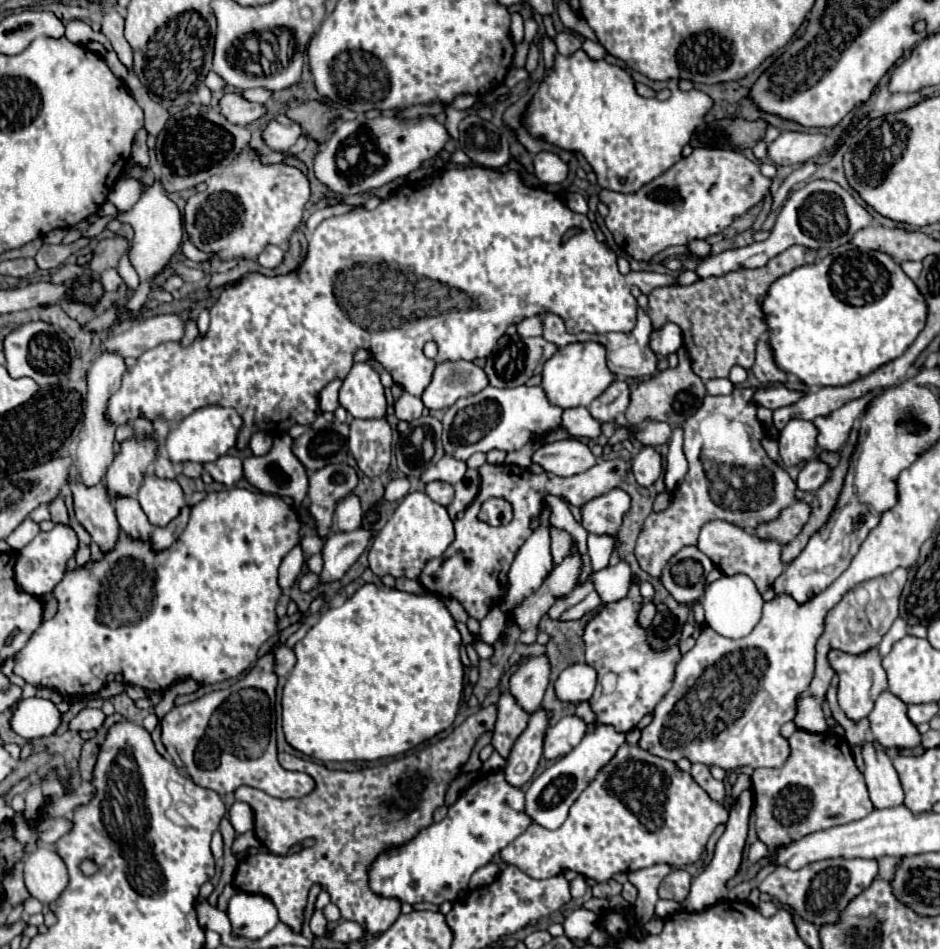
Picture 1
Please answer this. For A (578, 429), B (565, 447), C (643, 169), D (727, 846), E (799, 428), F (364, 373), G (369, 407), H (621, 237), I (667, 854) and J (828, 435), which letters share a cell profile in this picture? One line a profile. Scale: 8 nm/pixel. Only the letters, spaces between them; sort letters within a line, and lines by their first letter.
A
B
C
D
E
F G
H
I
J

